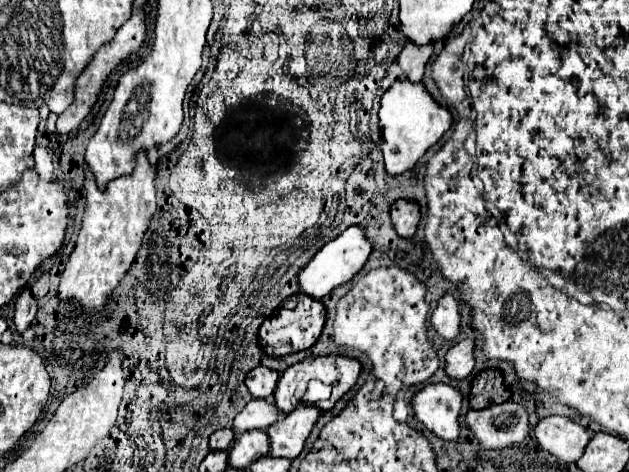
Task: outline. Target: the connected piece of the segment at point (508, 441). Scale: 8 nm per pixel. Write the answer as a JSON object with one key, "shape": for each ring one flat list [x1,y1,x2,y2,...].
{"shape":[[506,401,466,413,466,427,476,435,480,449,504,449,528,435,528,413,522,405]]}

